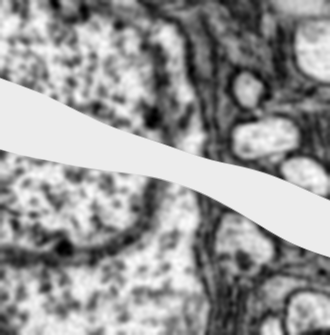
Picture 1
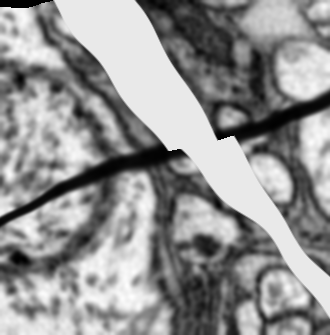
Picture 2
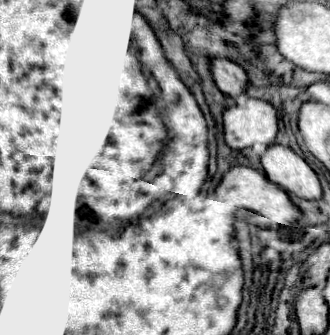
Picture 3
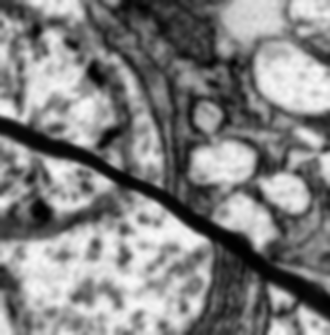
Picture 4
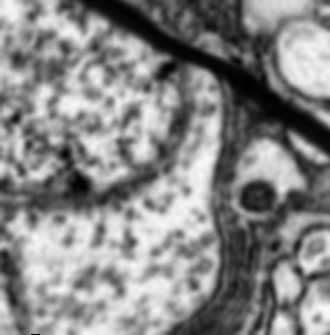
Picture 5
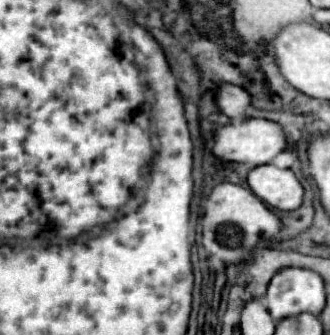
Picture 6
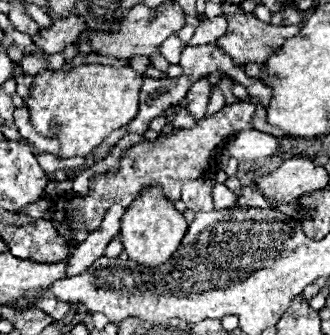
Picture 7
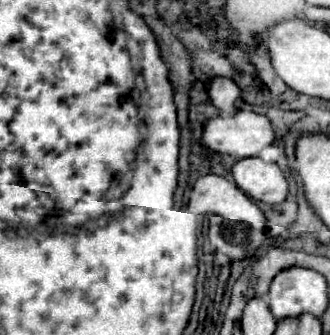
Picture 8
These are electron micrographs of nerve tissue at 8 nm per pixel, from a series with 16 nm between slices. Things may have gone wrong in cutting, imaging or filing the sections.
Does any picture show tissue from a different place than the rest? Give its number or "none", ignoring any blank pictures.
7

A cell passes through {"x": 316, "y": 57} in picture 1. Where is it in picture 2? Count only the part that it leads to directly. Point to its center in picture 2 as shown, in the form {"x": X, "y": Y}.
{"x": 308, "y": 72}

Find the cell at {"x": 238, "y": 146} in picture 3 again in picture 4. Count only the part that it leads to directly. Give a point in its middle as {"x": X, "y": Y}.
{"x": 232, "y": 162}

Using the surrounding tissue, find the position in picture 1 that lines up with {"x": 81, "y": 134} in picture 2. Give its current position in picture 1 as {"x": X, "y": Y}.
{"x": 143, "y": 70}

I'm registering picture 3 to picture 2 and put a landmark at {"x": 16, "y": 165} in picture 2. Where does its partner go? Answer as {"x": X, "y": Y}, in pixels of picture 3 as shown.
{"x": 8, "y": 66}

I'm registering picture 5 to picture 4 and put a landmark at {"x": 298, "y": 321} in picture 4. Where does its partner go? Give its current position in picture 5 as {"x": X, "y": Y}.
{"x": 300, "y": 315}

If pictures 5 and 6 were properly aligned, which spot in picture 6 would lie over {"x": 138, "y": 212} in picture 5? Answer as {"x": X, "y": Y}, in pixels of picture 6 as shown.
{"x": 109, "y": 251}

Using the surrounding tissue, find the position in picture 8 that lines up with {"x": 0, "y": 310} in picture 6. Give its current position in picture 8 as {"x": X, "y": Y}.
{"x": 2, "y": 292}

